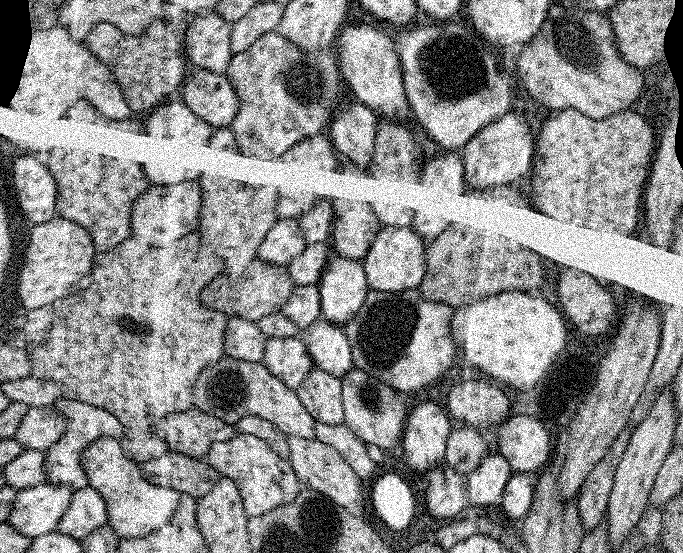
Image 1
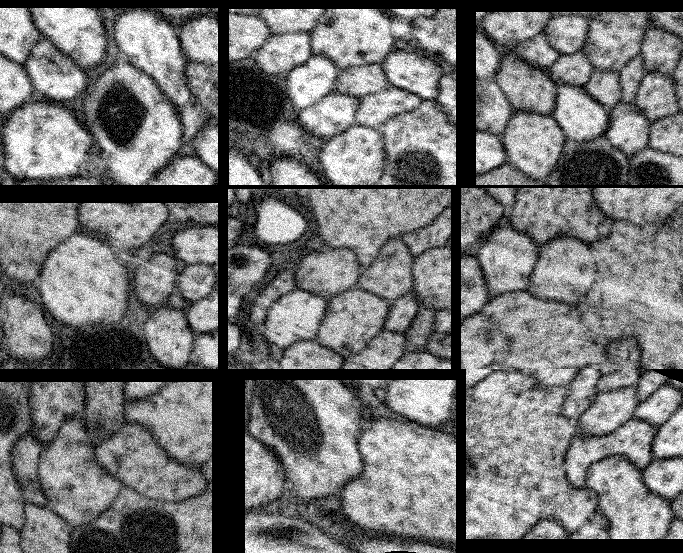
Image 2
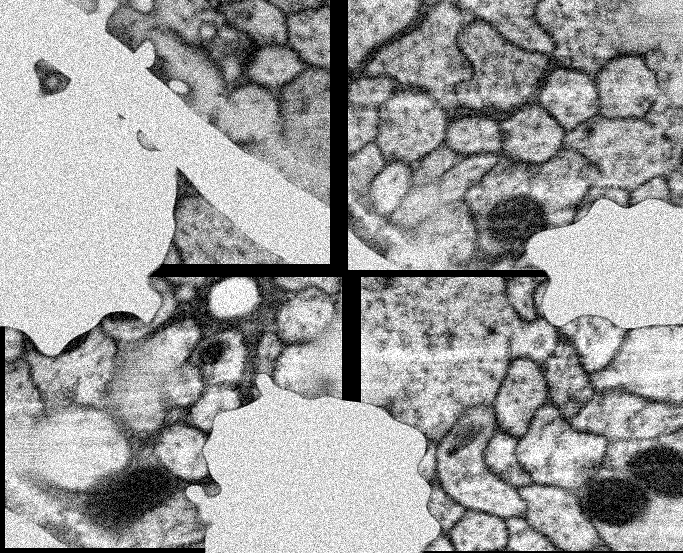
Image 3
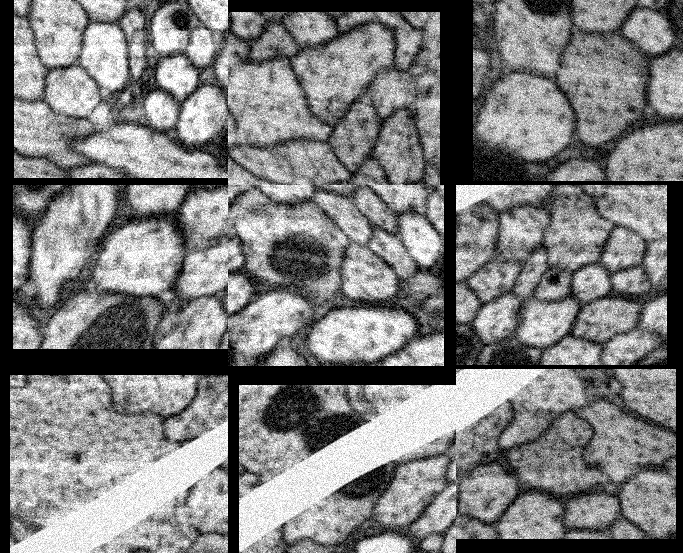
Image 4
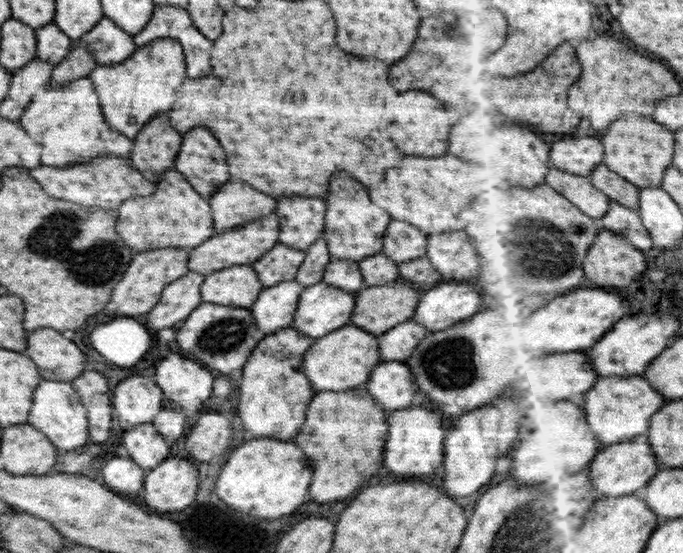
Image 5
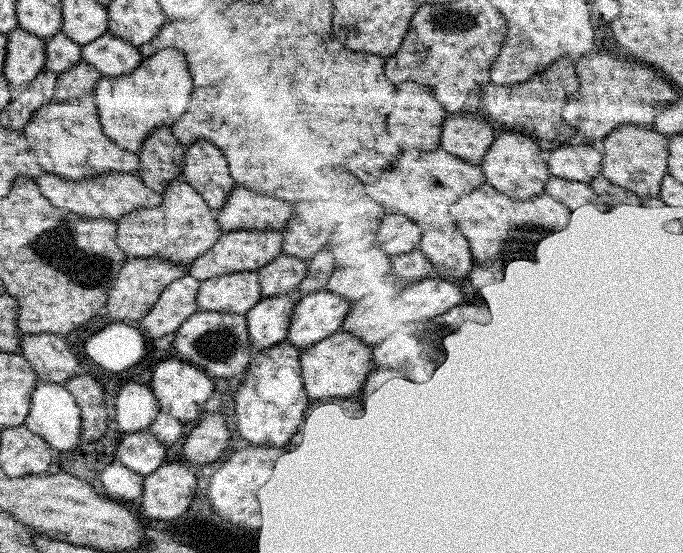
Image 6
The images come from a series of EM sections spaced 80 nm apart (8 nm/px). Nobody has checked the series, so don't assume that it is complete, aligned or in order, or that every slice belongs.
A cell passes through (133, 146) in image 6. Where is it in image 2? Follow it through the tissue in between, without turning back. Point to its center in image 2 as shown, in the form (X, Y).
(637, 517)

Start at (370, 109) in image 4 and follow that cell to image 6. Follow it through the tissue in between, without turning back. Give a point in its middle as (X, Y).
(164, 160)

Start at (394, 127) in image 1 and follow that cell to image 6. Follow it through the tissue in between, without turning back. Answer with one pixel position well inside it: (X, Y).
(392, 352)

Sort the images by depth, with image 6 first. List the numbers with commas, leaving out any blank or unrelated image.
6, 5, 4, 3, 2, 1

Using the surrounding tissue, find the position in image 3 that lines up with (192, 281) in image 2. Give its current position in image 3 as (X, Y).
(174, 386)

